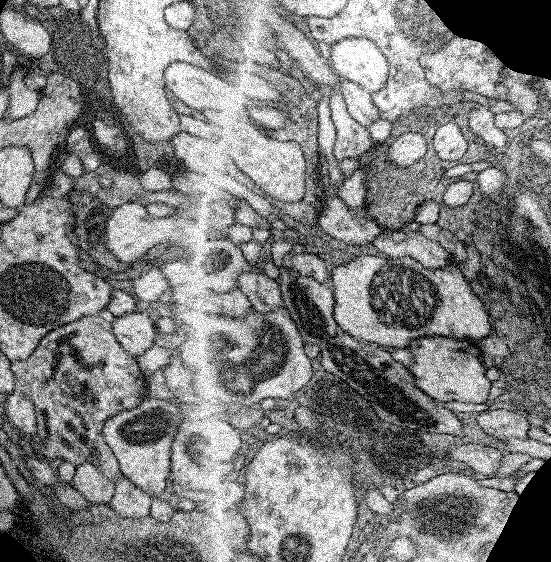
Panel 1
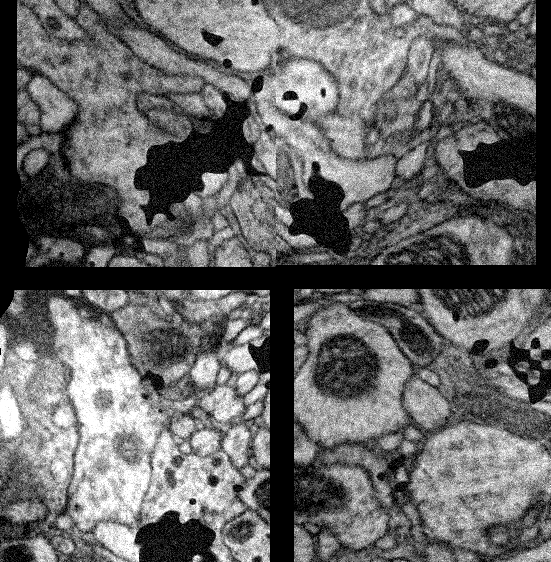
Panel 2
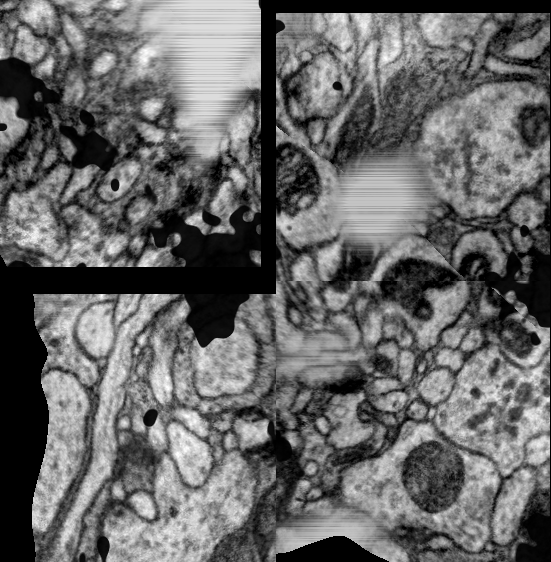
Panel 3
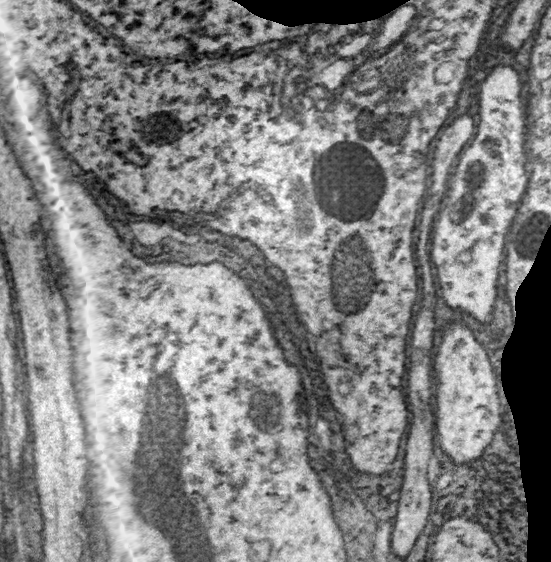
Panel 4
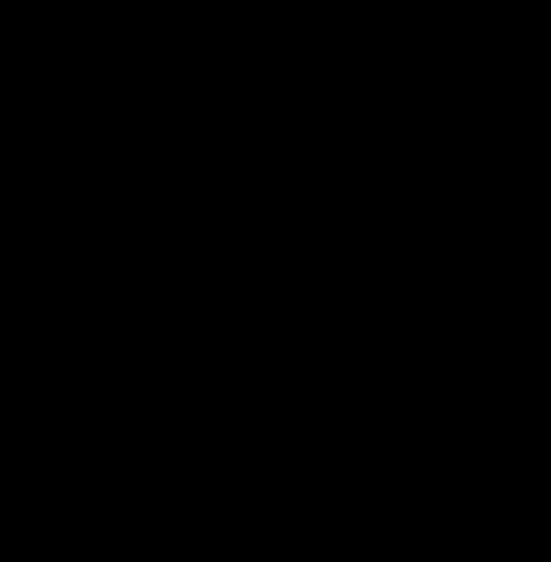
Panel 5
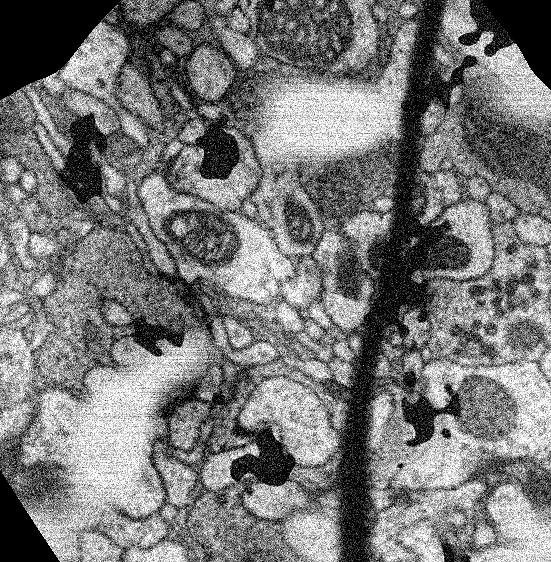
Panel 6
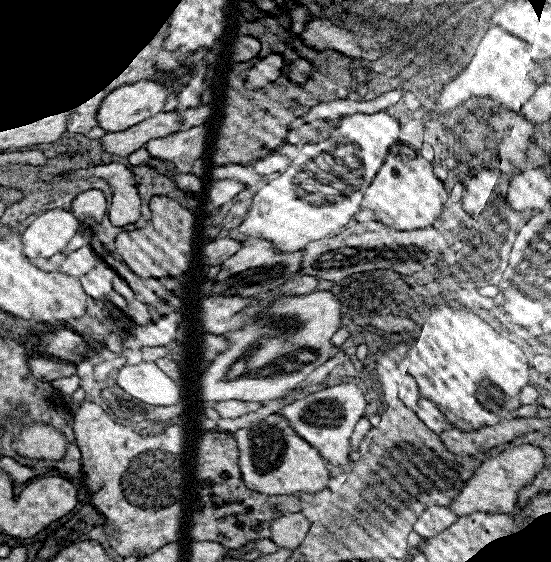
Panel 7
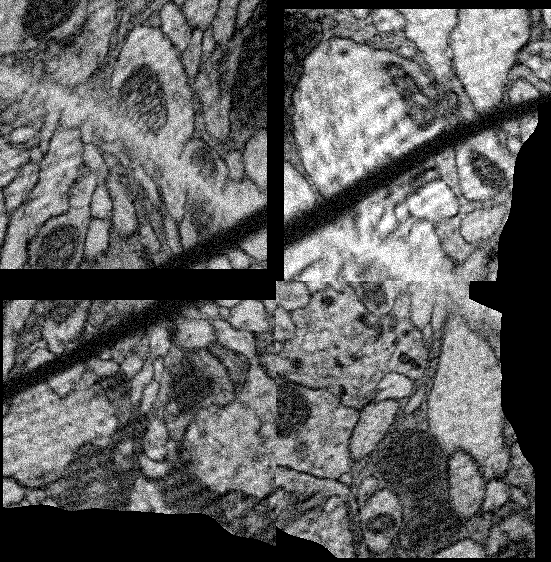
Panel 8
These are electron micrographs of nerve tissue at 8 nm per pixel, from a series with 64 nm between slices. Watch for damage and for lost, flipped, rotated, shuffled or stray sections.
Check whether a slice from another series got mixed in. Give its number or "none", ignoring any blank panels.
4

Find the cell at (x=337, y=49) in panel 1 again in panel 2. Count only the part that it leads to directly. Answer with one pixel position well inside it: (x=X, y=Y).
(x=293, y=86)

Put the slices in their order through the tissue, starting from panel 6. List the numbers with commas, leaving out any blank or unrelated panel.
6, 7, 1, 3, 8, 2

